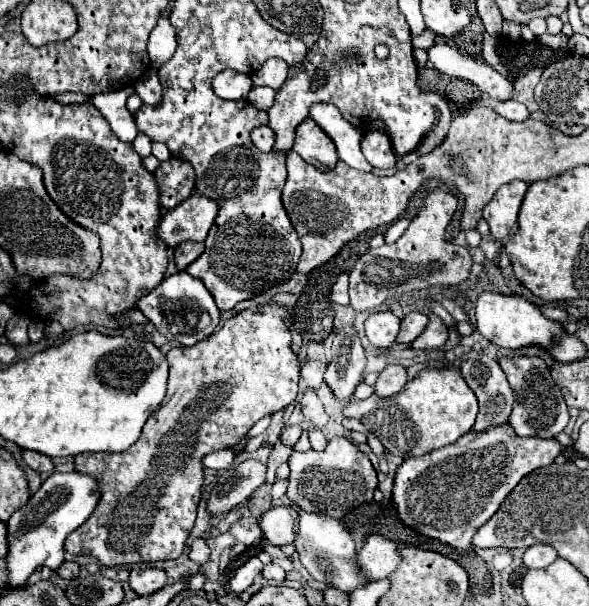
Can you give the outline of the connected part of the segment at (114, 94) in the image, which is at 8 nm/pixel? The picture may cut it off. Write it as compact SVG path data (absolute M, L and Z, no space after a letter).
M123 88L89 97L89 103L93 103L101 111L101 115L111 123L111 129L117 133L117 137L127 143L131 143L139 133L137 123L126 107L127 98L131 93L130 88Z

